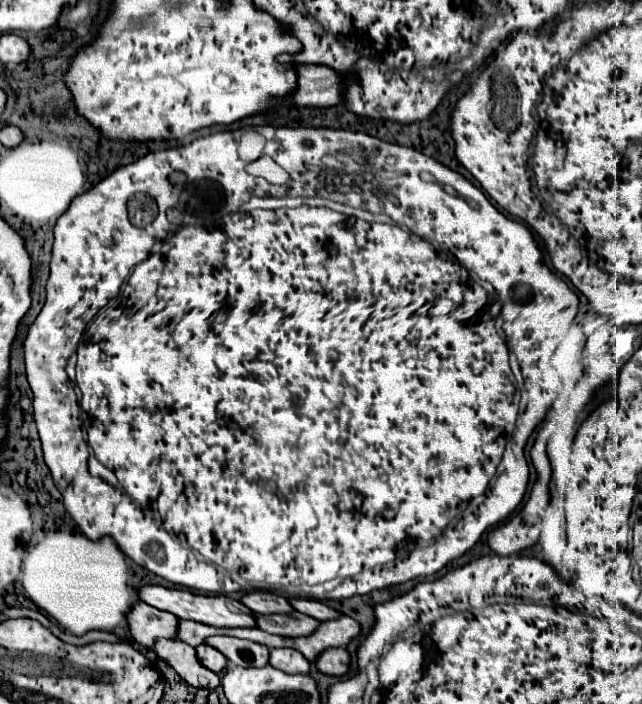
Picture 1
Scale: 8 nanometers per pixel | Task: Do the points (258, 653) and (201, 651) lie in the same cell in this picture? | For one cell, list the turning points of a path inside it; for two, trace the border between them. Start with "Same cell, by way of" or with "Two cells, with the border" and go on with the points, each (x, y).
Two cells, with the border (204, 643), (206, 646), (211, 646), (213, 649), (219, 650), (220, 654), (224, 655), (228, 659), (229, 665)

